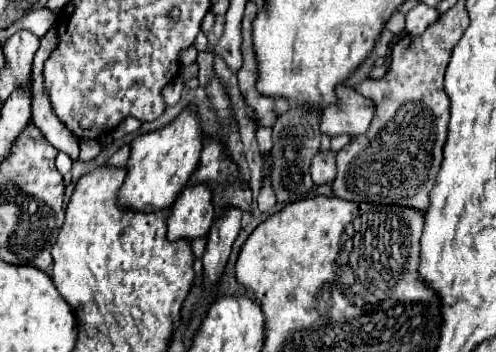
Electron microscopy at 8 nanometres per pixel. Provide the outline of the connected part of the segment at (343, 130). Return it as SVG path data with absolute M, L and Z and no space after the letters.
M337 86L339 102L321 114L321 132L327 136L361 136L373 120L373 100L361 96L355 88Z

